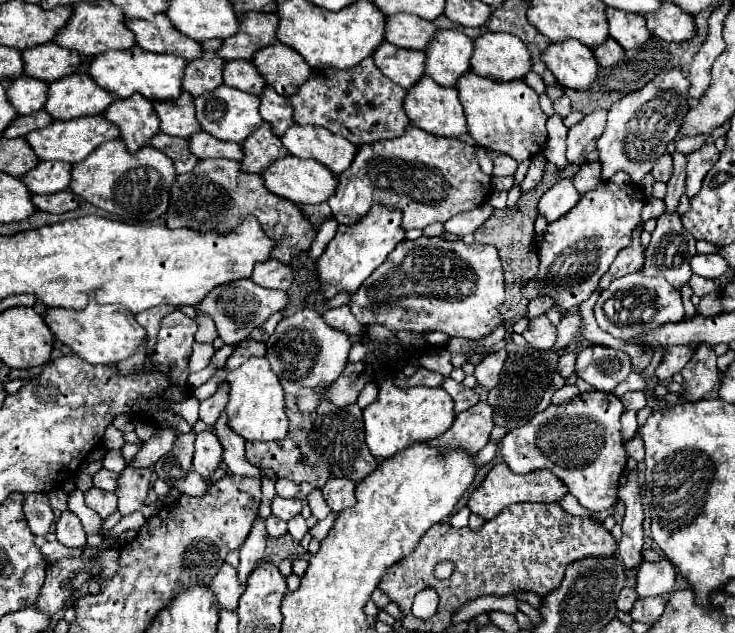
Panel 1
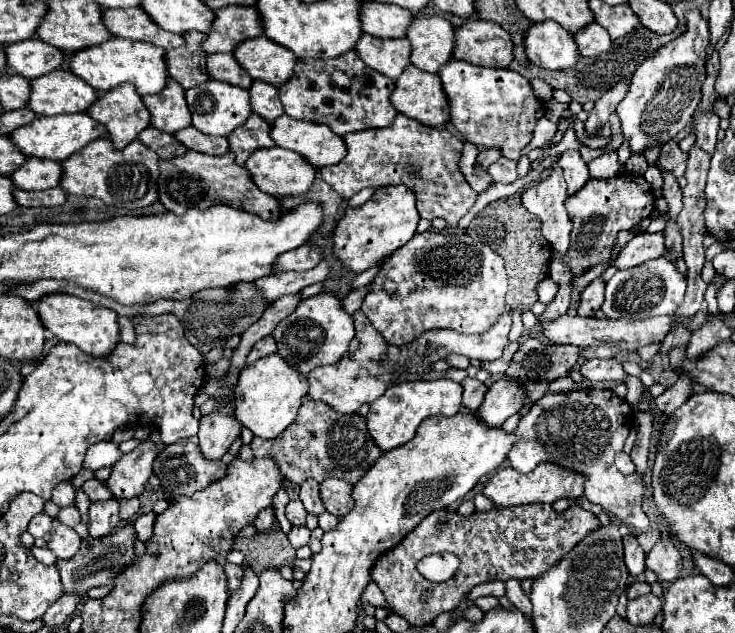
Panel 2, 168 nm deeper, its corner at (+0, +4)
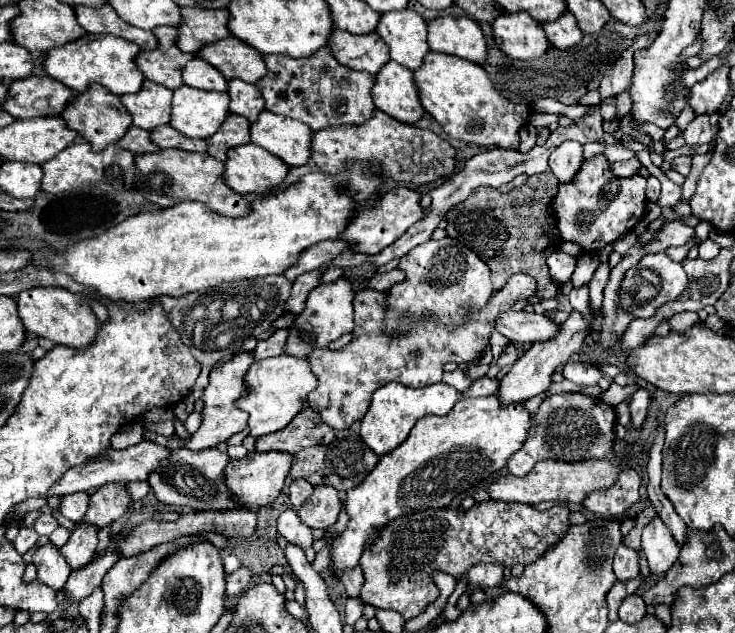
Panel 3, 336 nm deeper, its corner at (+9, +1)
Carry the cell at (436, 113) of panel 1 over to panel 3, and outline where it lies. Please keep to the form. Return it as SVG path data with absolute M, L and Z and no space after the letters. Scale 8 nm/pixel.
M387 61L375 75L371 97L377 109L401 123L417 123L423 117L423 107L413 83L413 71L395 61Z

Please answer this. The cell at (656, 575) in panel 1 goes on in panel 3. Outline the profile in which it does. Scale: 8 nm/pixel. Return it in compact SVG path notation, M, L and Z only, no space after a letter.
M655 517L643 529L643 551L647 555L651 573L663 577L667 573L667 569L677 561L681 547L673 539L667 525L659 517Z

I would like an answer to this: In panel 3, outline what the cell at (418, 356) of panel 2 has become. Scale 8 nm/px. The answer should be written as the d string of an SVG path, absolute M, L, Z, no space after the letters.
M515 273L501 289L493 291L493 295L489 297L489 307L485 307L485 311L477 311L477 315L473 315L469 323L463 323L461 327L445 327L445 323L417 323L417 327L413 327L409 335L393 339L385 335L385 331L381 331L385 317L385 291L359 291L353 301L355 329L351 343L339 351L313 349L309 353L311 371L319 381L317 389L307 397L309 407L317 411L323 423L327 423L329 427L349 429L355 421L363 419L371 403L371 395L385 383L397 381L407 387L427 387L441 381L445 363L473 361L481 351L485 351L489 335L495 329L497 315L511 309L519 299L529 299L535 293L537 281L527 273Z

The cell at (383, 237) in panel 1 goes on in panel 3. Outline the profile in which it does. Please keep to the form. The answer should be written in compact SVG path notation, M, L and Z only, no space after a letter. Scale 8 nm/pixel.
M395 187L391 191L387 191L379 205L373 207L371 211L365 209L361 213L357 213L357 217L353 217L353 221L347 225L345 233L341 235L341 239L353 243L359 241L355 247L355 253L365 253L365 255L375 255L381 253L385 247L389 247L391 243L395 243L413 223L417 223L423 217L423 207L421 207L421 197L419 191L409 189L409 187Z

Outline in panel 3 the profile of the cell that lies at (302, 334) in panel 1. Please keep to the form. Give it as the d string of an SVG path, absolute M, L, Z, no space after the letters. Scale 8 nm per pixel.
M339 277L333 283L323 283L317 289L311 291L305 311L297 317L297 321L291 327L285 353L295 357L307 357L315 347L327 347L331 341L339 339L343 333L351 333L353 323L353 283L345 277Z

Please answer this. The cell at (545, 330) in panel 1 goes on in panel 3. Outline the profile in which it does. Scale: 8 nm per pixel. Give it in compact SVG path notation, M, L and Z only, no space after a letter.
M559 249L559 251L555 251L555 253L551 253L551 255L547 257L547 263L549 263L551 275L553 275L555 279L559 279L561 285L563 285L565 281L571 279L571 273L573 273L577 261L575 261L571 255L567 255L567 253L563 253L563 251Z

